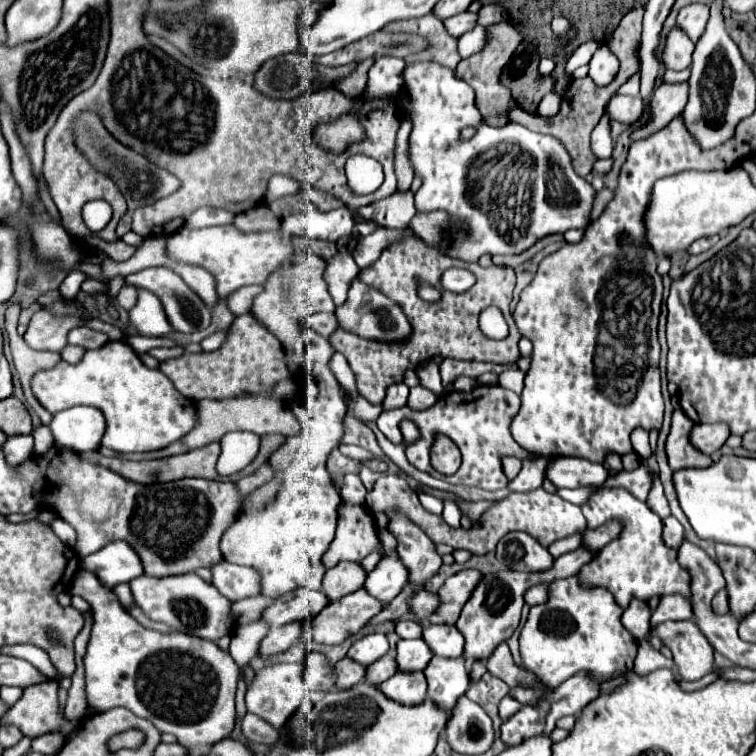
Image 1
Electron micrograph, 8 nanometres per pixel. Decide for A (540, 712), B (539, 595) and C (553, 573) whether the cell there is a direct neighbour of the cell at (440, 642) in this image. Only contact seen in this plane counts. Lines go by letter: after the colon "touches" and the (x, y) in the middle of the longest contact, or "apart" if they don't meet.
A: apart
B: apart
C: touches (462, 638)

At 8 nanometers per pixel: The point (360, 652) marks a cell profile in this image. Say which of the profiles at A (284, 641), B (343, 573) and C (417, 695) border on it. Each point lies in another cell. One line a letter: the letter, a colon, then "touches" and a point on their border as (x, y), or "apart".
A: apart
B: apart
C: apart

